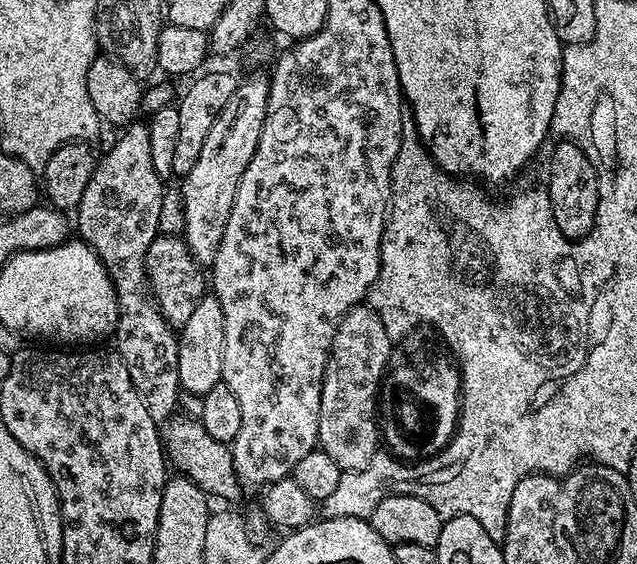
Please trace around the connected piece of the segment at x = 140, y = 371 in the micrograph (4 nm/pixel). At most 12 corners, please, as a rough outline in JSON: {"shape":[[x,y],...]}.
{"shape":[[147,124],[99,158],[74,213],[116,289],[114,352],[152,418],[182,393],[146,294],[165,182]]}

